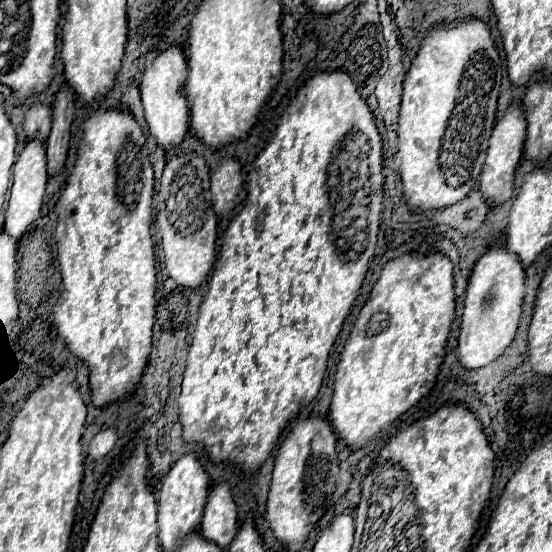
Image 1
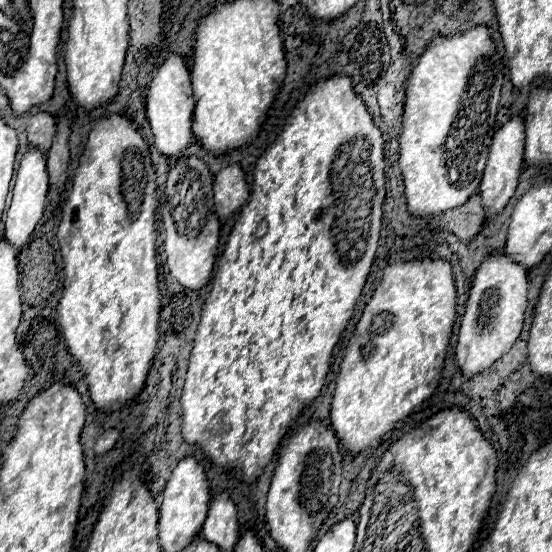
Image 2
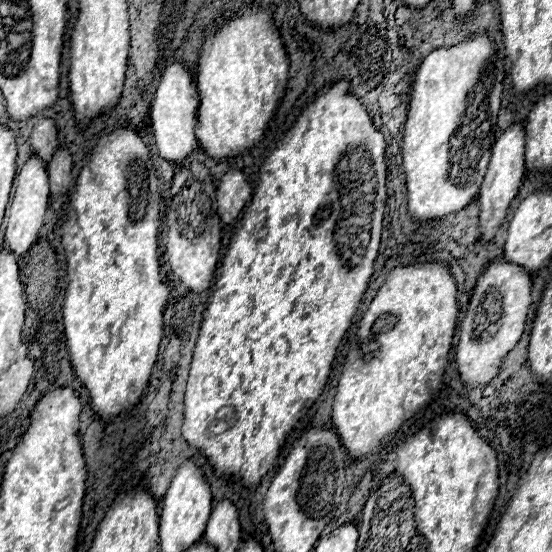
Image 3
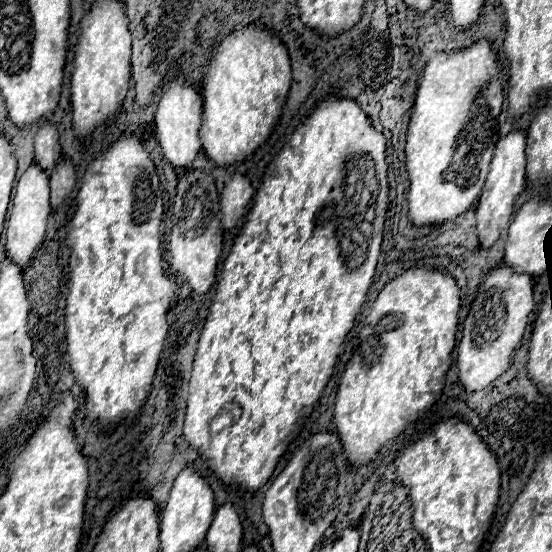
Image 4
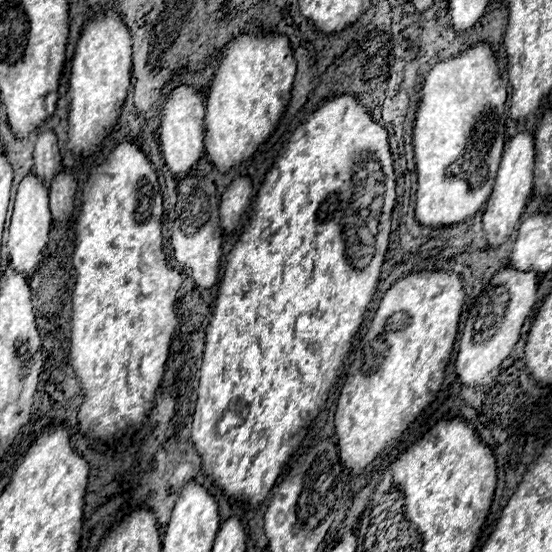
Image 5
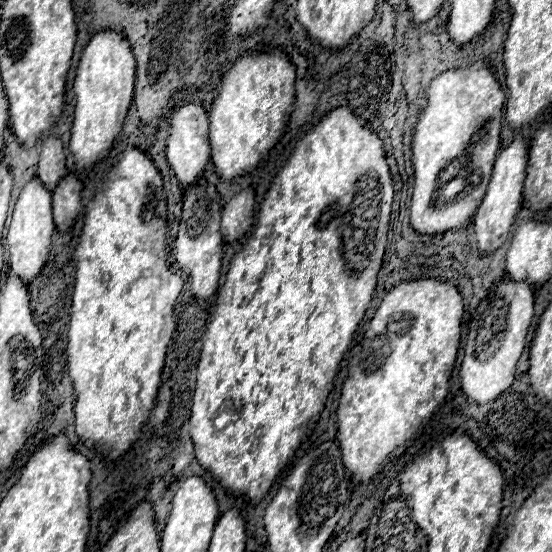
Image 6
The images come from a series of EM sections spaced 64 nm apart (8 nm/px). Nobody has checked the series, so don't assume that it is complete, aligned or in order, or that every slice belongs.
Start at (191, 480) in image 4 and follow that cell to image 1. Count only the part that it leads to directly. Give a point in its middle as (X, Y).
(183, 497)

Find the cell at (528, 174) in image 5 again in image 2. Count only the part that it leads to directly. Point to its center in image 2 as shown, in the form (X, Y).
(499, 183)

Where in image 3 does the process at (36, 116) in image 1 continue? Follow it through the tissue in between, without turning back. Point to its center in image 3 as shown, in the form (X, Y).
(44, 135)

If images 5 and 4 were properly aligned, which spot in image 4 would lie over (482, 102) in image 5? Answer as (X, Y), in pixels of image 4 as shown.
(479, 106)

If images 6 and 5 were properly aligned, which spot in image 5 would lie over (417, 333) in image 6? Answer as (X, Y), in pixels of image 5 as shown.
(418, 330)

